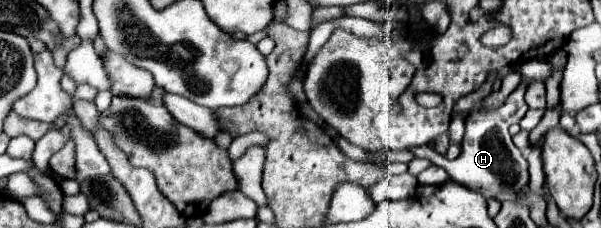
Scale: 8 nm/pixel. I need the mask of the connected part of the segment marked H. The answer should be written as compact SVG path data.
M524 79L518 85L518 89L508 95L508 99L502 103L502 107L496 107L490 111L474 109L466 117L466 131L464 131L464 137L460 143L460 155L454 161L446 161L442 155L434 153L432 149L426 149L426 147L414 147L410 151L416 157L424 157L424 159L428 157L434 165L444 167L454 181L480 191L486 199L490 199L490 197L500 199L500 201L516 199L514 193L528 183L528 175L526 175L528 163L526 163L524 155L506 155L506 131L512 123L518 123L528 111L528 105L524 103L524 93L526 93L528 83L530 81Z

